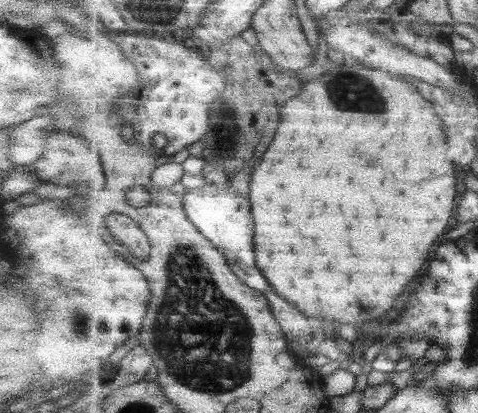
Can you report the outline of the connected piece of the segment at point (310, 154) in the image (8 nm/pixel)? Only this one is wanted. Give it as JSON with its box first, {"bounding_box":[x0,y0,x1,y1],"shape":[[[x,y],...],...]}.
{"bounding_box":[252,56,458,327],"shape":[[[346,56],[346,61],[340,65],[334,65],[333,69],[318,76],[314,79],[308,79],[304,81],[304,89],[298,97],[294,97],[290,103],[284,105],[282,109],[282,125],[280,125],[280,135],[274,139],[272,147],[268,149],[268,153],[264,155],[264,161],[262,165],[256,167],[254,171],[254,177],[252,177],[252,205],[254,205],[254,217],[256,217],[256,257],[260,257],[260,269],[264,269],[264,275],[268,277],[268,281],[272,281],[272,287],[282,293],[280,297],[284,297],[286,301],[294,303],[302,313],[308,315],[308,318],[312,319],[322,319],[322,321],[316,321],[317,324],[324,322],[324,317],[326,317],[326,322],[332,323],[334,325],[350,325],[354,327],[359,327],[360,323],[372,322],[378,319],[378,317],[387,316],[387,314],[392,312],[392,309],[396,308],[396,301],[406,293],[406,289],[418,279],[418,275],[424,271],[426,267],[426,261],[430,261],[432,257],[432,251],[436,247],[436,243],[440,241],[440,237],[450,229],[450,223],[456,215],[456,209],[458,209],[458,173],[456,173],[456,165],[450,161],[448,157],[448,137],[446,137],[446,131],[444,131],[444,121],[436,115],[434,107],[430,101],[426,101],[426,97],[421,93],[420,89],[414,85],[414,83],[406,81],[406,76],[401,74],[388,73],[388,71],[380,71],[380,69],[372,69],[363,65],[362,62],[357,61],[351,56]]]}

